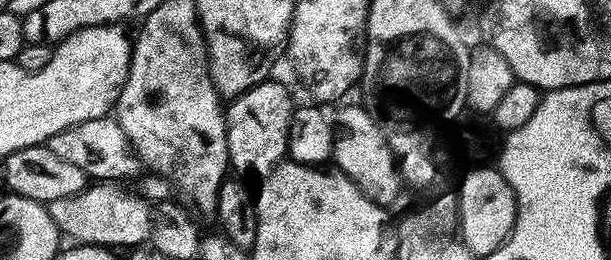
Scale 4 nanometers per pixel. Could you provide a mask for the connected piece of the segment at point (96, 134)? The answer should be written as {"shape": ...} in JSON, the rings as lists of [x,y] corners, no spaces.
{"shape":[[[112,117],[82,121],[54,137],[46,144],[57,157],[78,165],[88,174],[92,181],[120,181],[116,179],[132,179],[142,171],[140,156],[132,144],[130,137],[122,129],[119,121]]]}

